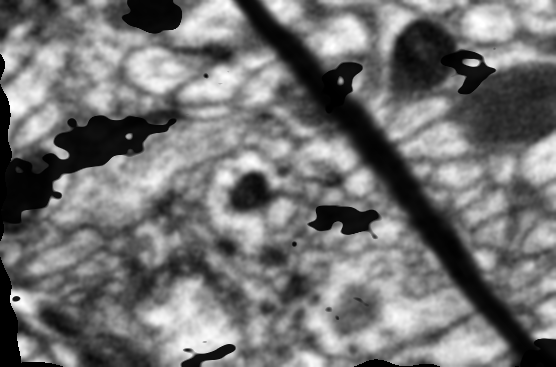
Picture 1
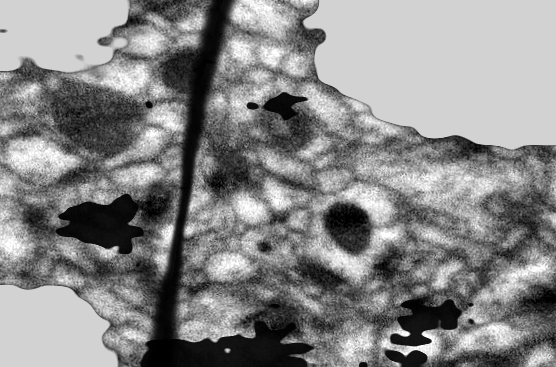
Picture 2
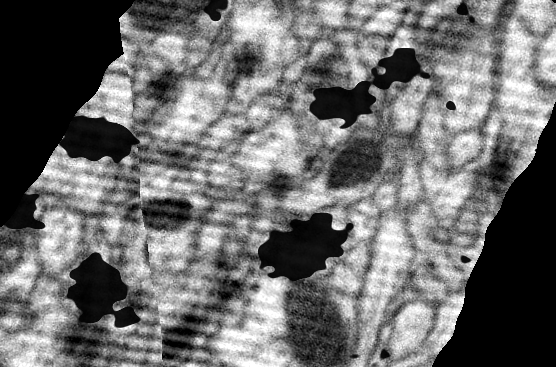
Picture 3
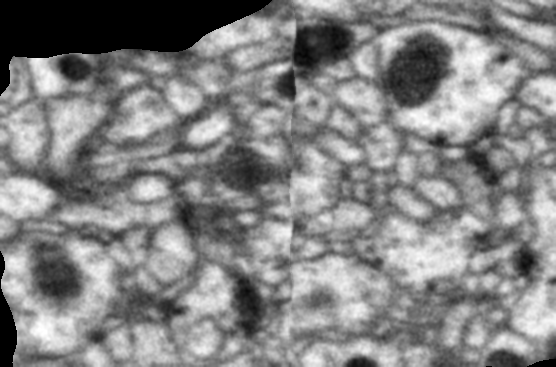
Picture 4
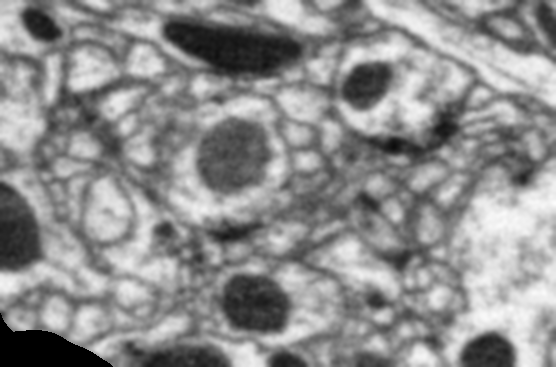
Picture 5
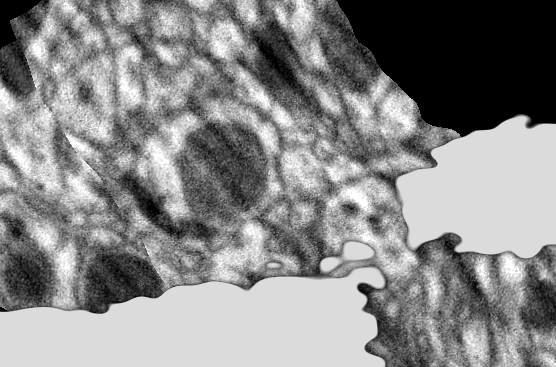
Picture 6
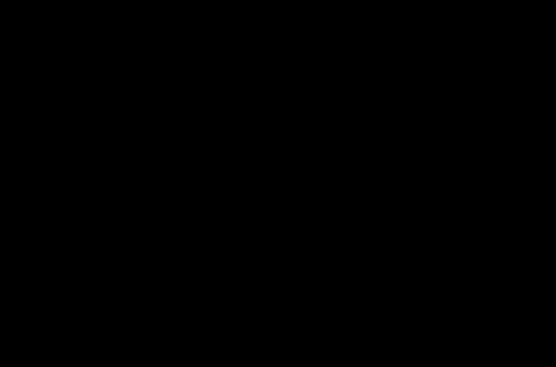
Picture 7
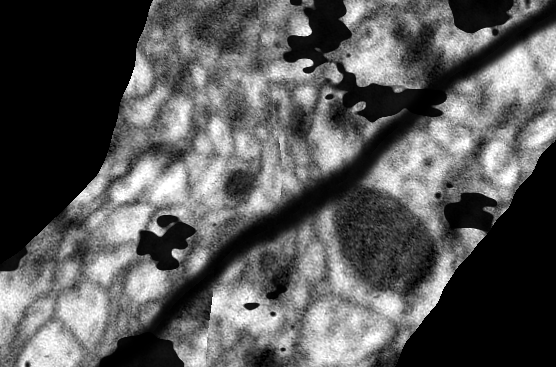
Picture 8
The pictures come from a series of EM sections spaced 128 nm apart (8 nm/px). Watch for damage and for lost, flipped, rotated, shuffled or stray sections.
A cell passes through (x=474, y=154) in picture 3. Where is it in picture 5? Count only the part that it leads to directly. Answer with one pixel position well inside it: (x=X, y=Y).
(x=145, y=63)

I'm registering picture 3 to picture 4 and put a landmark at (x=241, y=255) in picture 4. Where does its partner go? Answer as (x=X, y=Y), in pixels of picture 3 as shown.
(x=294, y=88)

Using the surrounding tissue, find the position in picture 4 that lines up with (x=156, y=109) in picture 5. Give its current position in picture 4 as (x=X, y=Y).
(x=209, y=151)

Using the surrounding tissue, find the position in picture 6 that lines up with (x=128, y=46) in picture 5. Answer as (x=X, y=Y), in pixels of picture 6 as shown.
(x=231, y=11)

